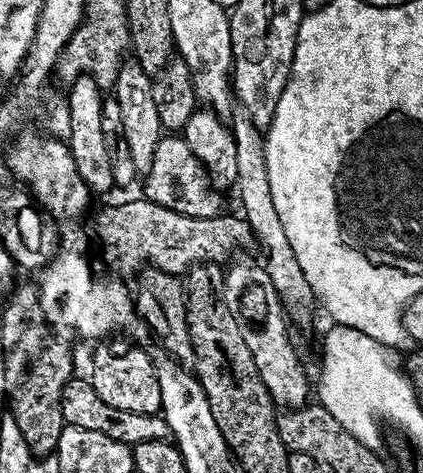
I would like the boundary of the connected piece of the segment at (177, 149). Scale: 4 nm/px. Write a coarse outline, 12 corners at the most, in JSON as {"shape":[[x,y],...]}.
{"shape":[[183,140],[157,141],[142,194],[173,213],[224,210],[203,163]]}

